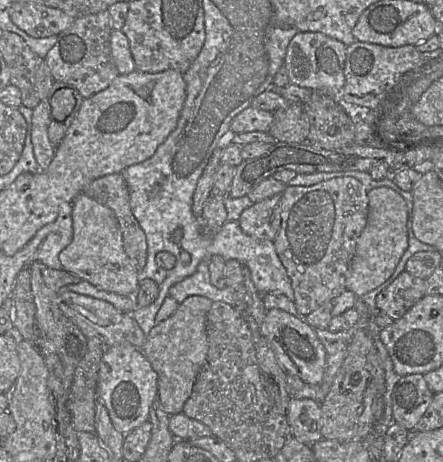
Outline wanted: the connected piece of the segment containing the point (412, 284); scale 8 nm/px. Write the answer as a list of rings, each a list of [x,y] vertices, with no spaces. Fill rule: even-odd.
[[[405,270],[378,294],[376,307],[397,321],[425,296],[425,290],[426,281]]]

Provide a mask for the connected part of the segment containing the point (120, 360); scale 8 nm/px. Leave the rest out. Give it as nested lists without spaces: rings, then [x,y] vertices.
[[[128,343],[116,344],[102,356],[96,393],[114,427],[126,435],[149,421],[151,405],[158,396],[158,377],[141,349]]]

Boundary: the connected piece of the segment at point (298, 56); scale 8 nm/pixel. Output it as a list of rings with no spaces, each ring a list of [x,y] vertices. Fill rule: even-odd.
[[[320,32],[297,33],[290,40],[284,59],[290,83],[339,96],[345,84],[346,48],[341,41]]]

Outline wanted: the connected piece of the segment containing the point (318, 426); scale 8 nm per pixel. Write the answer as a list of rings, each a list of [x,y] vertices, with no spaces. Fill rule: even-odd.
[[[290,399],[287,410],[288,423],[294,438],[312,445],[322,437],[321,404],[312,399]]]

